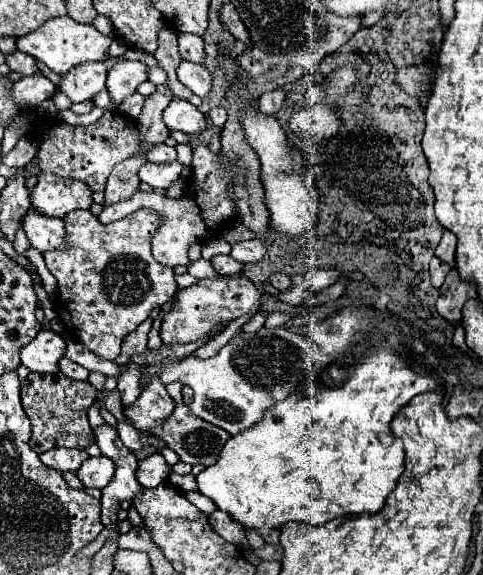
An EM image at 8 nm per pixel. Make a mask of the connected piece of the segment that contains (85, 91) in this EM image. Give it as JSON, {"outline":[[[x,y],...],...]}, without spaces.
{"outline":[[[86,63],[78,69],[70,69],[58,85],[58,91],[64,93],[72,103],[92,101],[92,97],[104,89],[108,65],[106,63]]]}

